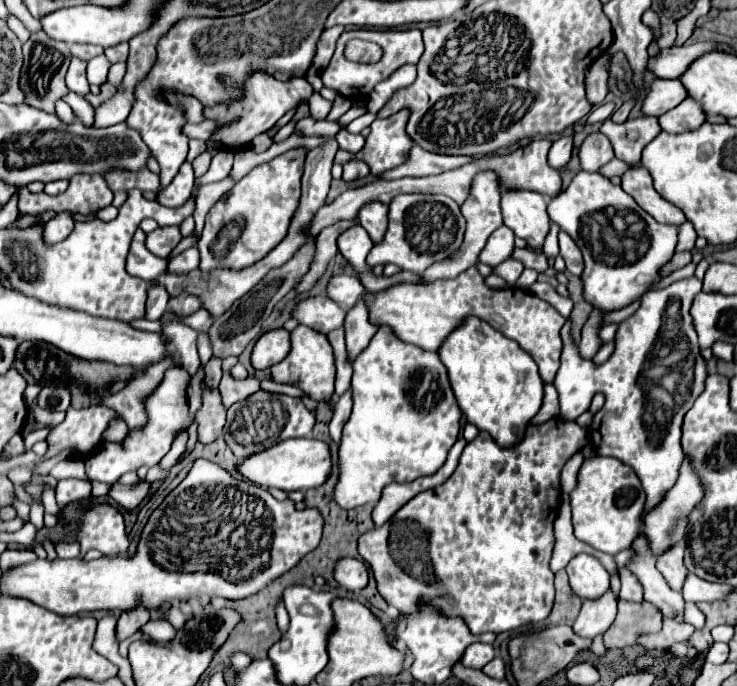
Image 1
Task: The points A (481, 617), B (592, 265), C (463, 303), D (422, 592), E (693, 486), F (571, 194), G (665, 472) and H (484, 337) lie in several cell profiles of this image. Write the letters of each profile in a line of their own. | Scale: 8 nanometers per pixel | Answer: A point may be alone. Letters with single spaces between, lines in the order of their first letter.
A D
B F
C
E
G
H

